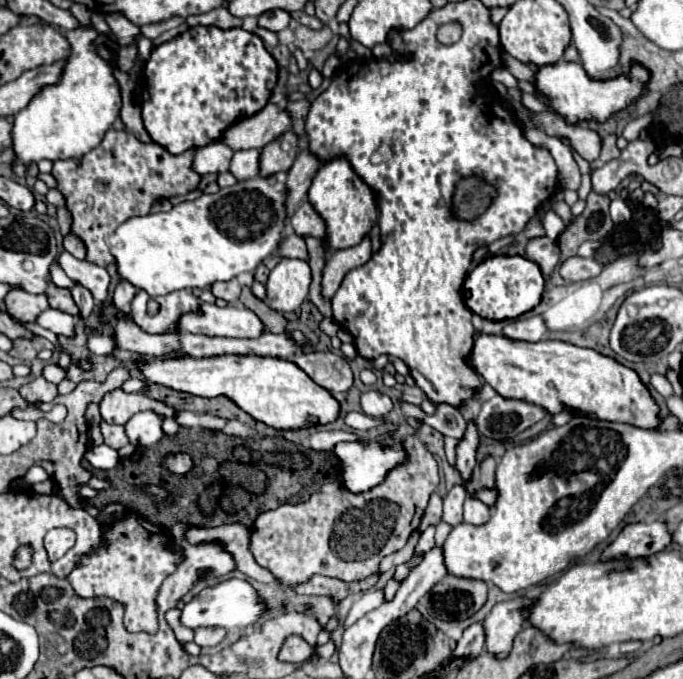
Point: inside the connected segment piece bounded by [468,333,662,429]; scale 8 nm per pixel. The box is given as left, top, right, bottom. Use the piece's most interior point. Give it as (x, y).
(554, 375)

